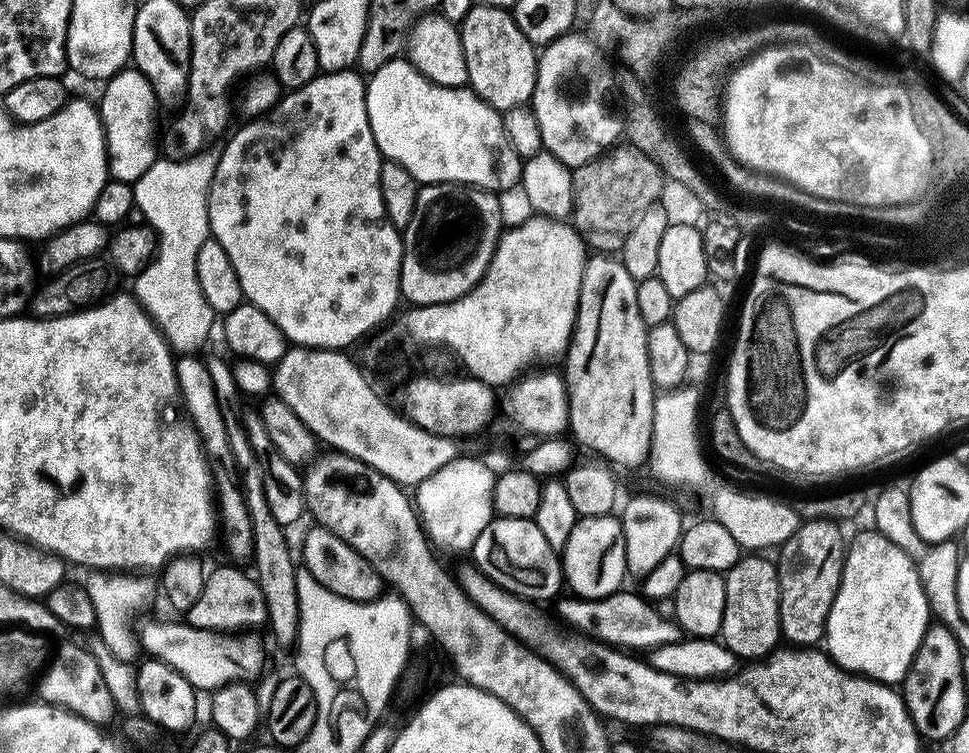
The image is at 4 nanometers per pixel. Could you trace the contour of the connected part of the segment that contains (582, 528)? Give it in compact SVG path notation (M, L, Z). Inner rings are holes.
M615 515L585 516L577 519L574 530L562 550L562 572L566 577L566 584L573 588L575 595L580 598L598 600L602 596L611 596L614 592L621 591L623 580L626 580L628 563L624 549L624 526Z

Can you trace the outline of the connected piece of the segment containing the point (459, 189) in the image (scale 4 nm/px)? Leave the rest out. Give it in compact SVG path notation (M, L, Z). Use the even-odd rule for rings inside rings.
M455 182L450 184L425 184L418 194L418 206L414 210L414 218L410 226L402 229L404 241L404 257L400 267L400 294L405 301L427 306L432 304L432 280L436 284L456 284L456 288L468 288L460 284L464 280L464 272L460 276L452 276L452 270L458 266L469 266L471 256L478 253L476 236L480 236L480 224L476 224L476 212L472 212L472 204L464 200L467 187Z

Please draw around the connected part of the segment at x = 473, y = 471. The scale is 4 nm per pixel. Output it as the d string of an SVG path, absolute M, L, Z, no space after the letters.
M479 463L464 464L460 472L445 471L431 482L425 483L414 496L414 507L431 547L444 552L464 552L482 534L484 527L494 518L492 511L493 477L486 474Z

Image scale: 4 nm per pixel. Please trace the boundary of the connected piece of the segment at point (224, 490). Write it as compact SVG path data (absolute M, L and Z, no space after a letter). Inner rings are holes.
M184 354L176 360L176 380L182 400L188 403L191 419L194 421L197 431L200 433L203 443L206 445L207 453L210 455L211 463L215 471L219 473L218 480L224 485L219 485L219 507L222 511L222 524L228 527L228 532L232 535L232 544L236 548L247 549L252 535L252 523L248 520L248 511L244 505L244 497L241 489L232 481L233 468L232 452L228 448L226 438L226 426L222 422L222 414L218 410L218 398L214 394L214 382L210 378L210 370L206 370L203 359L196 354ZM228 471L230 473L228 473ZM220 472L224 472L220 476ZM221 492L221 496L220 496Z

